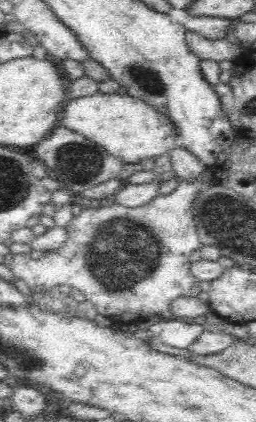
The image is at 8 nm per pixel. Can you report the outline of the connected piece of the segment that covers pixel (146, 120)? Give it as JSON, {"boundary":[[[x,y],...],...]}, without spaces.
{"boundary":[[[98,91],[93,95],[67,100],[61,109],[59,123],[91,140],[125,164],[136,164],[169,153],[177,139],[177,130],[167,115],[151,108],[143,100],[116,93],[104,94]]]}

